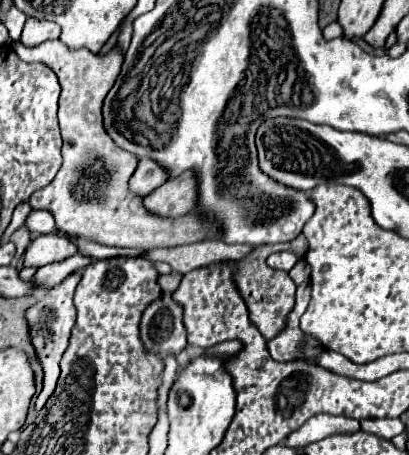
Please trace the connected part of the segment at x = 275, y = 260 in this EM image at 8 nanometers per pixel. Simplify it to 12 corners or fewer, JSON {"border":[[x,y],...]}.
{"border":[[291,251],[271,253],[267,265],[281,271],[291,271],[297,255]]}

